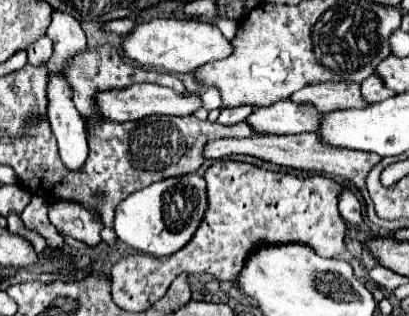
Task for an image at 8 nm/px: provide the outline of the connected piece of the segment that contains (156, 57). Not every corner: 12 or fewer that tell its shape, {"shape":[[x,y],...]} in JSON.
{"shape":[[153,18],[125,36],[125,58],[169,74],[231,50],[215,24]]}

